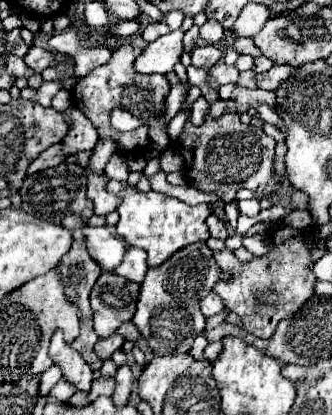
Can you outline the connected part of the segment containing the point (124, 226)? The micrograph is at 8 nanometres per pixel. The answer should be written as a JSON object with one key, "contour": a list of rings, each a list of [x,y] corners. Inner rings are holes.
{"contour":[[[116,179],[108,181],[108,191],[116,193],[122,199],[122,203],[117,209],[119,221],[116,225],[116,233],[120,237],[124,237],[128,245],[144,249],[148,253],[150,267],[164,263],[178,249],[182,249],[190,243],[196,243],[196,241],[206,241],[210,237],[208,227],[204,223],[206,217],[212,213],[210,205],[192,207],[192,205],[188,205],[180,199],[174,199],[170,195],[164,195],[164,193],[156,193],[156,191],[142,193],[134,185],[128,185],[128,183],[122,183]]]}

